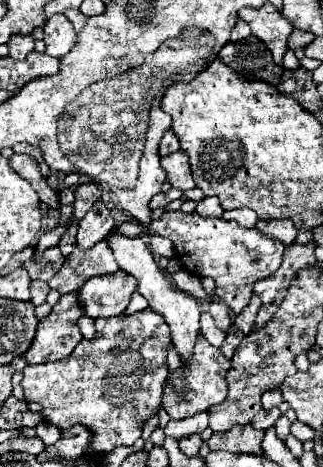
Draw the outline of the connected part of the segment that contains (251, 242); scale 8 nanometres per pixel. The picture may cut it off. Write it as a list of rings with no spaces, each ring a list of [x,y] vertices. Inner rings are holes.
[[[164,211],[162,217],[154,219],[148,229],[138,221],[126,221],[114,231],[126,237],[142,237],[144,233],[168,237],[174,243],[182,269],[188,269],[198,277],[214,279],[218,301],[226,303],[234,313],[240,313],[246,307],[254,283],[258,279],[270,277],[280,267],[284,253],[284,245],[278,239],[256,229],[244,229],[234,221],[200,217],[198,213],[184,211]]]

